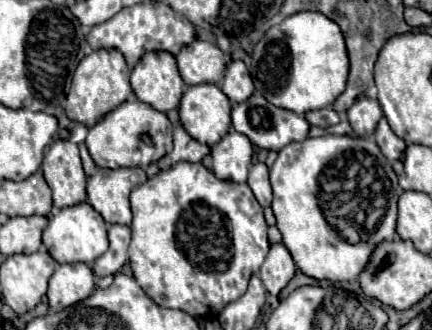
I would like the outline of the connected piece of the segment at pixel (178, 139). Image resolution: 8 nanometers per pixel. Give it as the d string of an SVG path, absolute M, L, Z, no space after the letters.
M181 126L173 132L173 144L173 152L156 163L160 170L167 170L178 162L201 162L201 158L209 154L209 146L193 140Z

